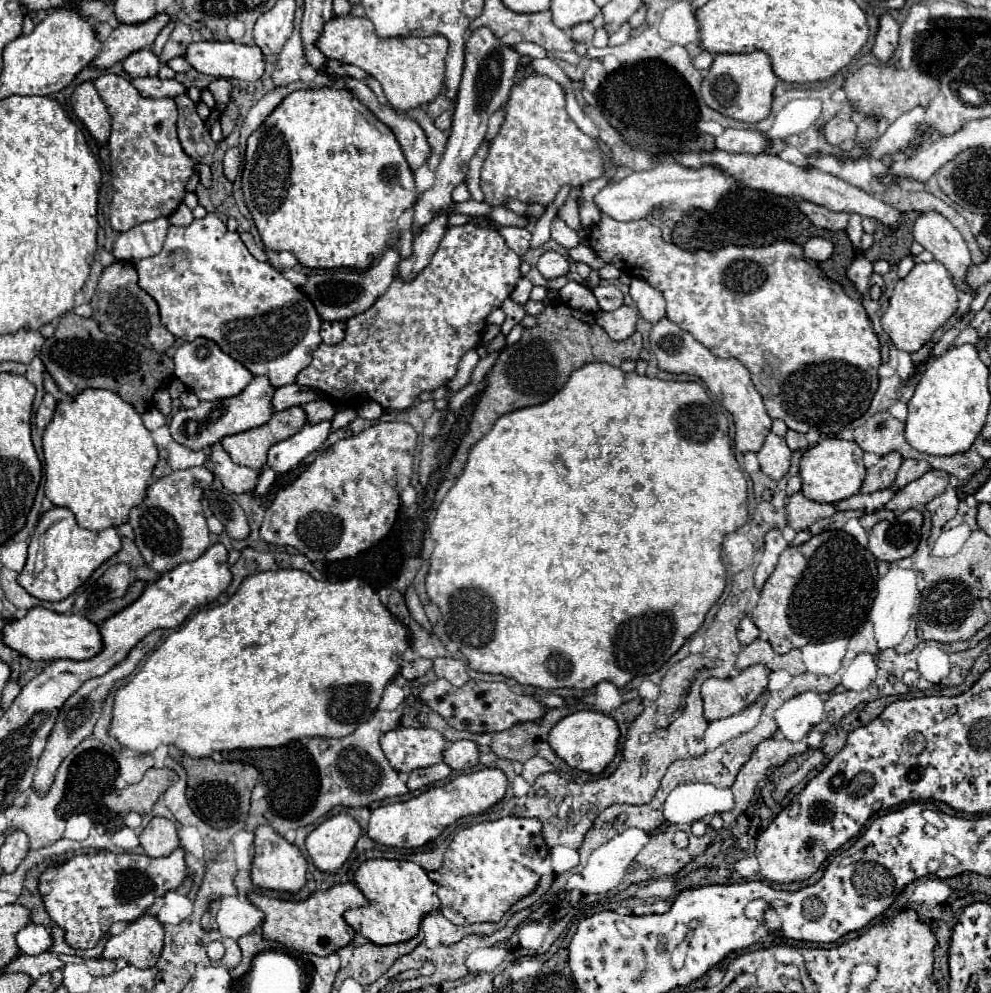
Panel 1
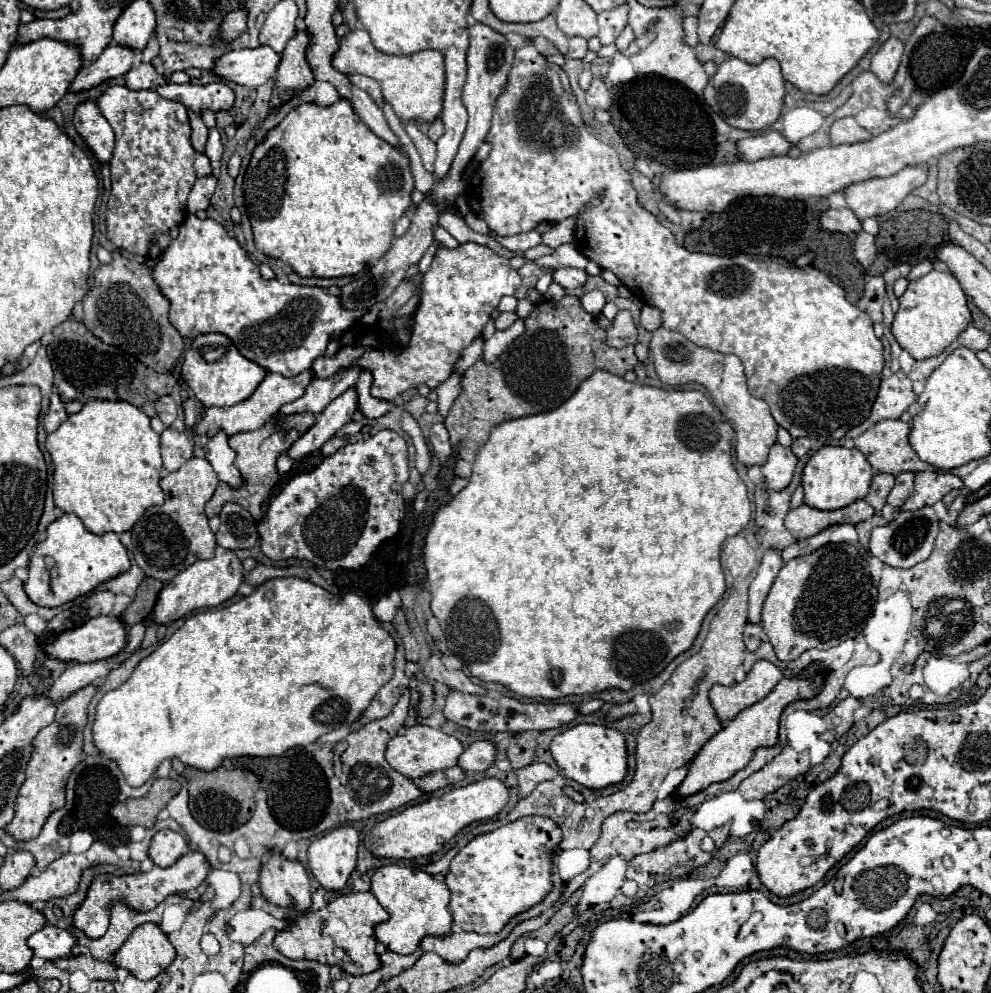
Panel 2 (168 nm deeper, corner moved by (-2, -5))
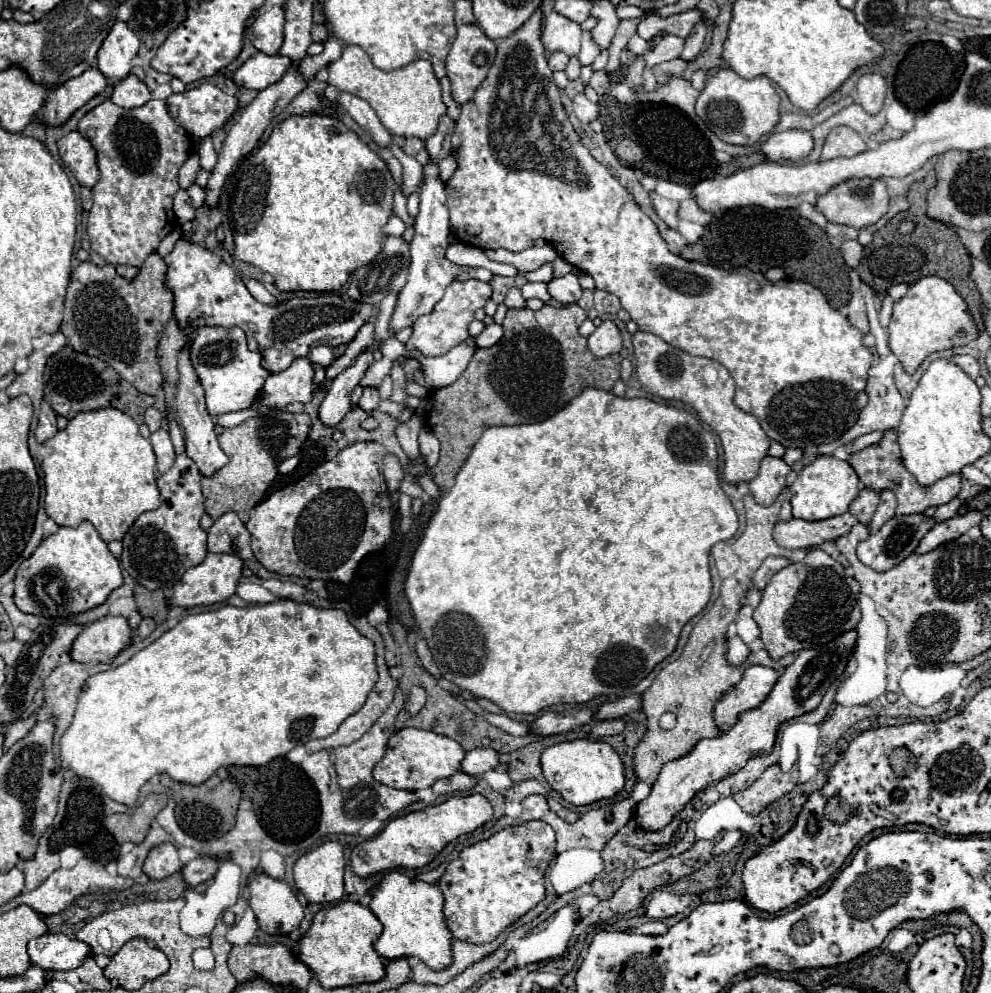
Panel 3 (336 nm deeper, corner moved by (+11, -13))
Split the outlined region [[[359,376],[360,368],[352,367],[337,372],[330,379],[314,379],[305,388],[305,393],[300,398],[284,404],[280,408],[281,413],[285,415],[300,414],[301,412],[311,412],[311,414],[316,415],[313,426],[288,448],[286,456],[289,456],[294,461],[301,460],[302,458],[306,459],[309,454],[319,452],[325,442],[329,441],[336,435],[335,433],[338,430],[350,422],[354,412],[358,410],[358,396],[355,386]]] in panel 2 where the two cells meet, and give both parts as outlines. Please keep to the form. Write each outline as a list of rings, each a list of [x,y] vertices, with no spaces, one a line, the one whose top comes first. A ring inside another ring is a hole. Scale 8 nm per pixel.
[[[352,367],[337,372],[330,379],[314,379],[305,388],[305,393],[300,398],[284,404],[280,411],[285,415],[300,414],[301,412],[319,415],[335,398],[341,396],[349,388],[355,387],[359,376],[360,368]]]
[[[355,387],[349,388],[341,396],[335,398],[321,414],[316,415],[313,426],[288,448],[286,456],[297,461],[302,458],[306,459],[309,454],[319,452],[325,442],[350,422],[354,412],[358,410],[357,401]]]

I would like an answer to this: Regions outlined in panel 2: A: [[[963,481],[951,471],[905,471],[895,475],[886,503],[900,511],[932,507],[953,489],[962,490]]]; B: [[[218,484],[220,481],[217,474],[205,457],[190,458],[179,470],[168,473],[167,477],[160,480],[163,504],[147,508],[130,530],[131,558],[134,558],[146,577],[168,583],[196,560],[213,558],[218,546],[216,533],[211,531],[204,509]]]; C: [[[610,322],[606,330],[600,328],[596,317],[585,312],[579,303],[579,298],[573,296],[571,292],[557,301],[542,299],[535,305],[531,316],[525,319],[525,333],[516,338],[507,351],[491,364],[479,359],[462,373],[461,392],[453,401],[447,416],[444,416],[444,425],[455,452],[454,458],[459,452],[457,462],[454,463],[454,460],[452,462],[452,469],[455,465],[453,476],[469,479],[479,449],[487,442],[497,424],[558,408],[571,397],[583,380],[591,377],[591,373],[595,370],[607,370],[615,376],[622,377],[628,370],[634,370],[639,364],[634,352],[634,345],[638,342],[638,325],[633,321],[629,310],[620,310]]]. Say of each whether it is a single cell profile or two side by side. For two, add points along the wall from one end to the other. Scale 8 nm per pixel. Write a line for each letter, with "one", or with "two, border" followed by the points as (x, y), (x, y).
A: two, border (916, 473), (914, 475), (912, 492), (900, 506), (900, 509)
B: one
C: two, border (606, 330), (606, 342), (612, 347), (633, 345)

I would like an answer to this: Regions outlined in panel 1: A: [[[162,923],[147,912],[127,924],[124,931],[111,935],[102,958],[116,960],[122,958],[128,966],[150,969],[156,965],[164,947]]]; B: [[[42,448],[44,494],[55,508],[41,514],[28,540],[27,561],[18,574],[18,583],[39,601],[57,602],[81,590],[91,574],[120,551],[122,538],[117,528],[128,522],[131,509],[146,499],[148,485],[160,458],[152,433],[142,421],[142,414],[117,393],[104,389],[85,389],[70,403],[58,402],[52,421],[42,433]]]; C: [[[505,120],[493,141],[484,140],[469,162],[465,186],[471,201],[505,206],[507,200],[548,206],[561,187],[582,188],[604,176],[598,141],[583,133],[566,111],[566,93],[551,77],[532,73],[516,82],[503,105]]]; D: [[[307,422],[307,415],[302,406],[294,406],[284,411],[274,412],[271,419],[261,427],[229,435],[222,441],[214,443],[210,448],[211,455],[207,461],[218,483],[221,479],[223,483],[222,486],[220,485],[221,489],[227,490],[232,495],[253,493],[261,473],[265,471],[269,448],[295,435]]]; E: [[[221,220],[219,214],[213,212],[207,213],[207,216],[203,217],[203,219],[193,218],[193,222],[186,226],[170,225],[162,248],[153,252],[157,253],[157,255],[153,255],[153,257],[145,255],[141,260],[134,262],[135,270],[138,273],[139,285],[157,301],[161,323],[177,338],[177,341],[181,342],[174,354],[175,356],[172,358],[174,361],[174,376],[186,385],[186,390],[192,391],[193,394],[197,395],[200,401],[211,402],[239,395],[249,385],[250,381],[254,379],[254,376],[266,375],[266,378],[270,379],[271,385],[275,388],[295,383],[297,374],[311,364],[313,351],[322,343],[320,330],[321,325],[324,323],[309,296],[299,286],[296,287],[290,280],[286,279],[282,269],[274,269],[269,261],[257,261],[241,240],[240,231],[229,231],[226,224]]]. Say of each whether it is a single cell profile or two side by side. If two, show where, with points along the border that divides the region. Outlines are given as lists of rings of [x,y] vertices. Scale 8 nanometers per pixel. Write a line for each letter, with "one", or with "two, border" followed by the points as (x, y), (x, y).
A: one
B: two, border (55, 506), (68, 508), (75, 521), (83, 528), (97, 531), (109, 526), (116, 528)
C: two, border (490, 142), (480, 168), (479, 176), (479, 185), (484, 201)
D: two, border (220, 441), (222, 448), (232, 460), (252, 468), (259, 475)
E: two, border (181, 342), (192, 340), (197, 336), (210, 338), (254, 375)

